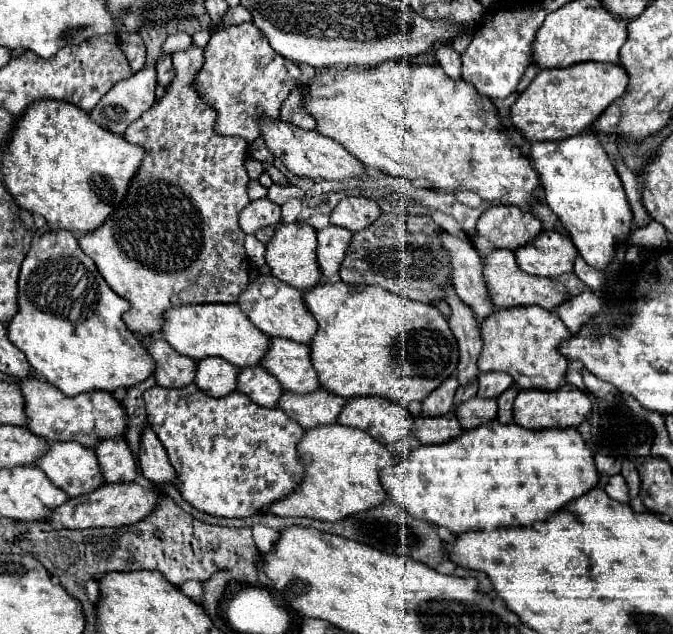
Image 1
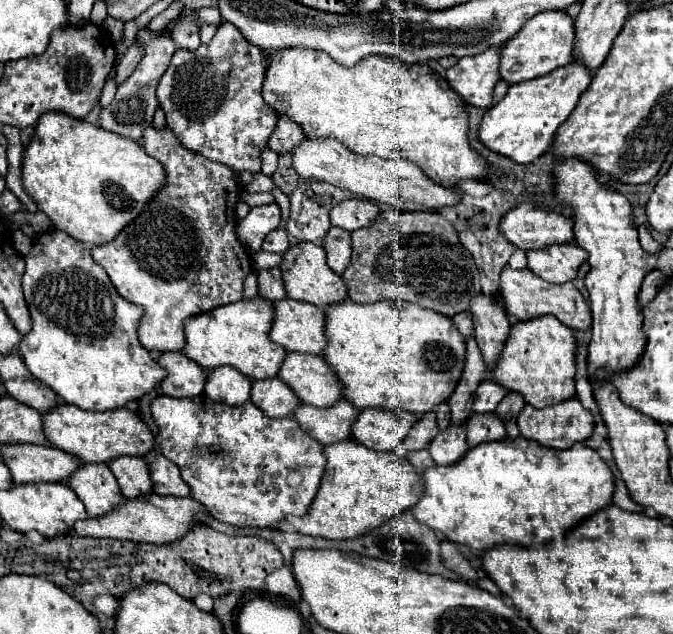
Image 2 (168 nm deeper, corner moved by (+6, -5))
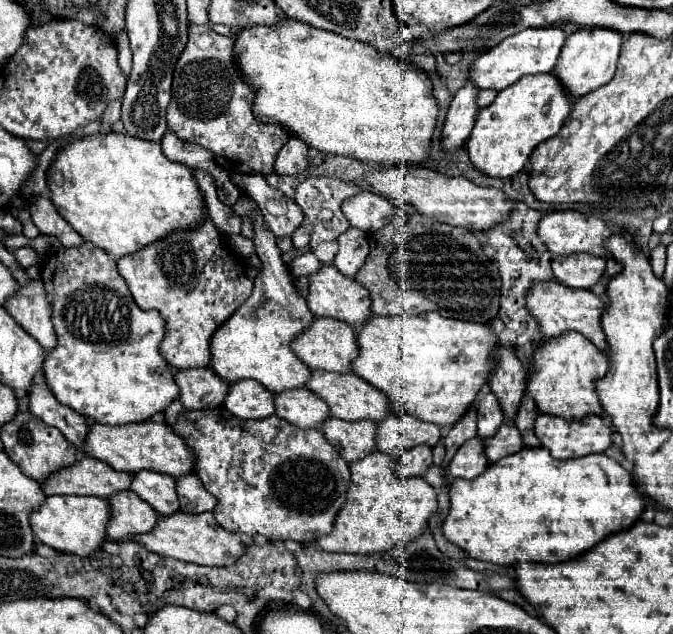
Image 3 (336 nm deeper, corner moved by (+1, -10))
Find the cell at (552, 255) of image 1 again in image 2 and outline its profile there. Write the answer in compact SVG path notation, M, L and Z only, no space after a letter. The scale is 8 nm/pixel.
M555 243L543 249L527 251L527 267L549 283L573 281L583 261L585 251L573 243Z

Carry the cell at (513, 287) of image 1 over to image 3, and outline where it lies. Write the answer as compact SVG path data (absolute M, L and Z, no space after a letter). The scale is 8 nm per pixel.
M536 282L536 286L528 292L526 300L528 300L528 310L538 320L546 338L556 338L560 334L574 330L574 332L584 334L598 350L604 352L608 348L604 330L600 326L600 318L606 310L606 302L600 300L590 290L574 290L574 288L566 288L558 282Z

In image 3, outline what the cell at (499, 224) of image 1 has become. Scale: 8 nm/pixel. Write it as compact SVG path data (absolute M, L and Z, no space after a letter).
M566 210L566 212L544 214L544 218L540 222L540 228L538 228L538 234L540 234L542 242L546 242L548 250L554 256L574 254L574 252L590 252L594 256L608 258L610 252L604 248L604 240L608 236L612 236L614 232L610 230L610 226L602 218L596 218L596 216L590 216L590 214L582 214L582 212L576 212L576 210Z

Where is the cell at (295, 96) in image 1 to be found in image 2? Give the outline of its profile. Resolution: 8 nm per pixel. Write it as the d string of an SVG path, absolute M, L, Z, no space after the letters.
M279 115L279 121L269 137L269 147L283 155L283 153L289 153L293 147L299 145L299 141L305 139L305 133L301 131L301 125L297 125L295 121L291 121L289 117L285 115Z

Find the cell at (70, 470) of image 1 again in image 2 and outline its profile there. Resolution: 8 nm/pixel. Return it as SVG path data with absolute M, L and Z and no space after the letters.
M81 463L65 483L83 501L89 517L99 517L123 501L119 485L105 463Z

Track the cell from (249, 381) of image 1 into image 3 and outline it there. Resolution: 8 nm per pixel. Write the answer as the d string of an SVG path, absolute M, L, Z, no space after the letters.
M308 388L288 390L276 394L276 416L300 428L320 428L330 418L330 408Z

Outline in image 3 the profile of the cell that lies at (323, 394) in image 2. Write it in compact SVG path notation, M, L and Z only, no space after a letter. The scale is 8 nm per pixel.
M312 370L310 382L306 384L308 390L312 390L314 394L318 394L320 398L324 398L330 406L330 414L342 420L374 420L380 422L382 418L386 418L392 410L390 410L390 400L386 398L386 394L382 394L380 390L376 390L374 386L370 386L366 380L358 378L356 374L334 374L334 372L322 372L322 370Z

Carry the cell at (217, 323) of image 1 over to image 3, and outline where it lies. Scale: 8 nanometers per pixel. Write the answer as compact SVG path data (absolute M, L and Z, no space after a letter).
M254 208L248 216L254 228L256 254L262 260L262 270L254 280L252 296L226 320L212 336L212 370L226 382L244 378L258 380L270 392L304 388L310 380L310 368L290 348L292 340L310 328L314 316L306 300L296 292L288 266L282 262L282 252L276 246L276 236L266 228L264 214Z

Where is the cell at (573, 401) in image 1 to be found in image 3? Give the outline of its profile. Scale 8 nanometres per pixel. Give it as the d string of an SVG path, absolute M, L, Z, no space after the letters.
M540 414L536 422L536 436L540 438L542 446L550 450L550 454L558 460L568 460L568 458L580 458L588 454L600 454L606 452L612 446L612 428L600 418L600 416L590 416L582 422L566 422L560 416L548 416Z

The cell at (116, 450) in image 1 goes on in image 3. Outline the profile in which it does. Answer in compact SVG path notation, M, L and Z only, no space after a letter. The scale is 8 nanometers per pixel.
M142 470L134 476L132 490L142 500L154 504L154 510L158 510L158 514L162 514L162 516L180 512L180 502L178 502L178 494L176 494L176 480L170 478L168 474Z

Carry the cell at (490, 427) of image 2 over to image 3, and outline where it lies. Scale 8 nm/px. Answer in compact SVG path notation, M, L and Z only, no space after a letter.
M502 424L502 430L498 430L494 438L486 440L486 456L490 464L498 462L504 456L516 454L522 448L524 448L524 440L514 424Z

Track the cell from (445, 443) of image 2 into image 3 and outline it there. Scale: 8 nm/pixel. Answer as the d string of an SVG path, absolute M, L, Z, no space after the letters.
M472 438L464 446L460 446L460 450L452 458L448 470L450 470L452 478L472 480L472 478L480 476L488 468L488 464L490 462L486 458L482 438Z

